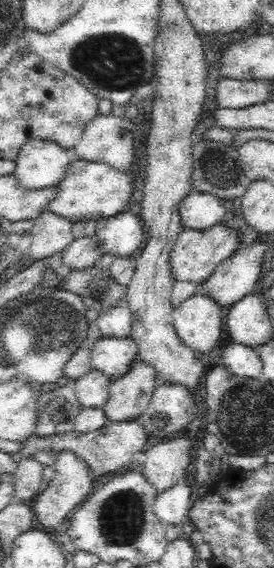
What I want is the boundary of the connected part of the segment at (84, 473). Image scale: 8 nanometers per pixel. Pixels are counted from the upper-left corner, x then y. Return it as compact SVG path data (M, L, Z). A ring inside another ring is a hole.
M60 451L53 466L53 480L45 483L43 491L35 498L33 505L35 525L49 530L50 534L56 536L68 524L71 512L90 496L94 480L85 463L71 451Z

